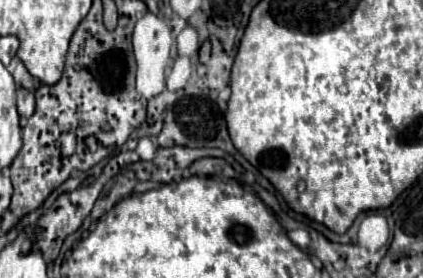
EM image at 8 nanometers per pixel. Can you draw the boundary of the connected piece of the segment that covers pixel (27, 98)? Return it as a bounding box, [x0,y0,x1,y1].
[18,89,34,121]

